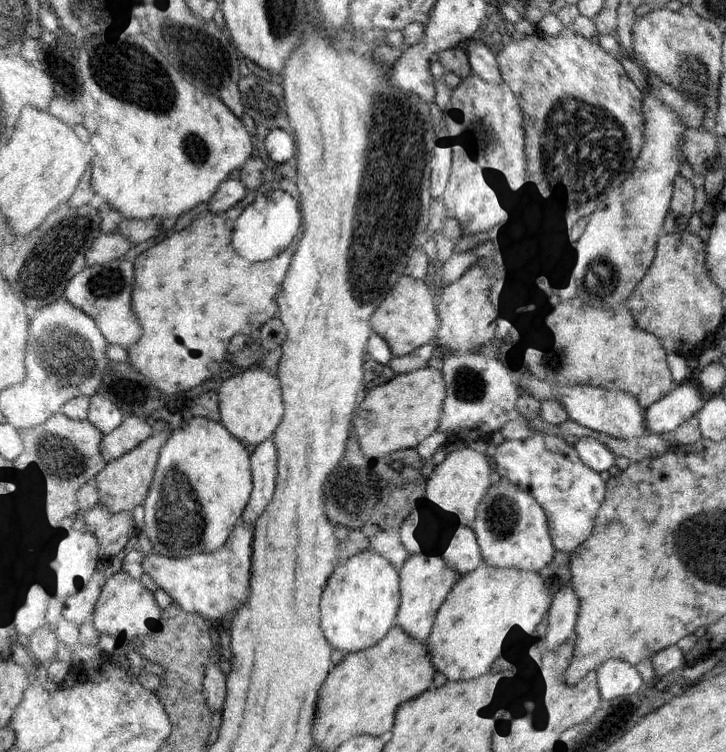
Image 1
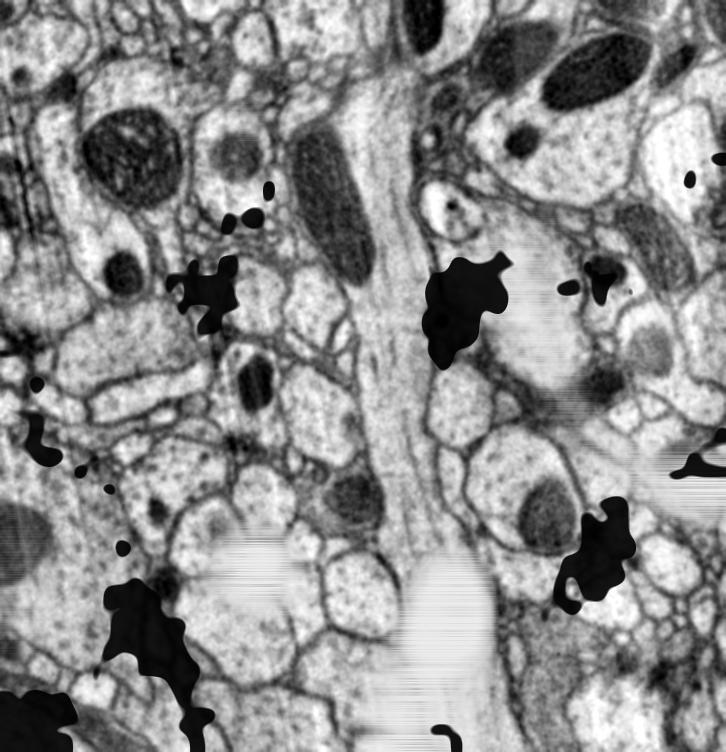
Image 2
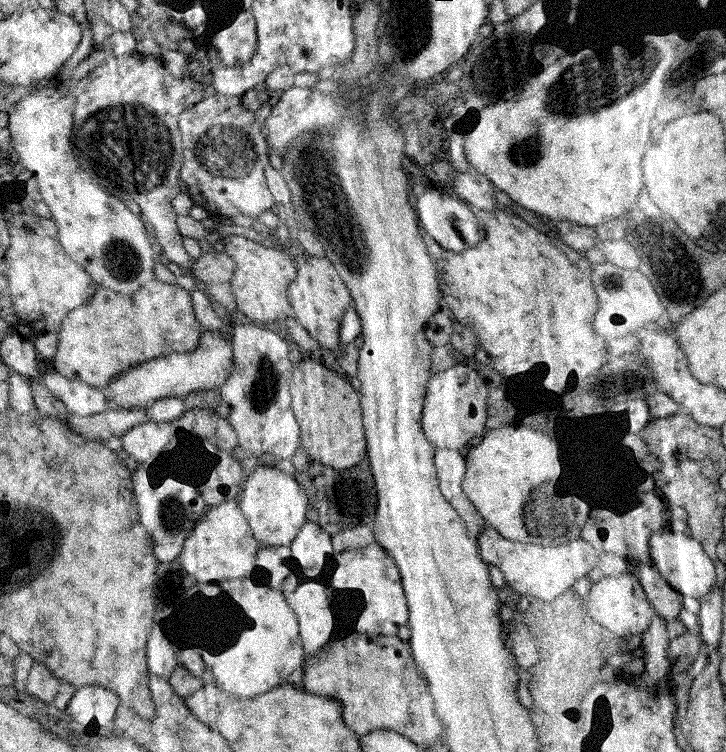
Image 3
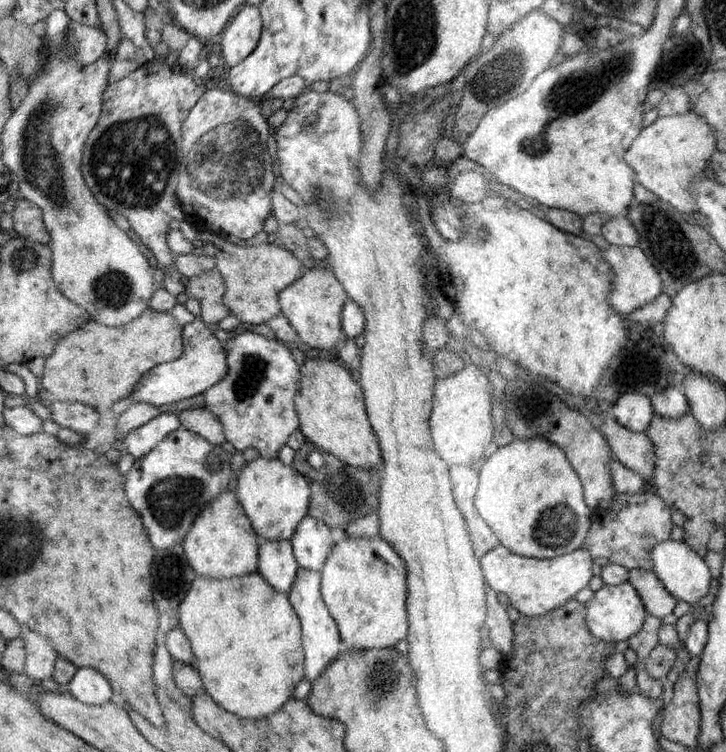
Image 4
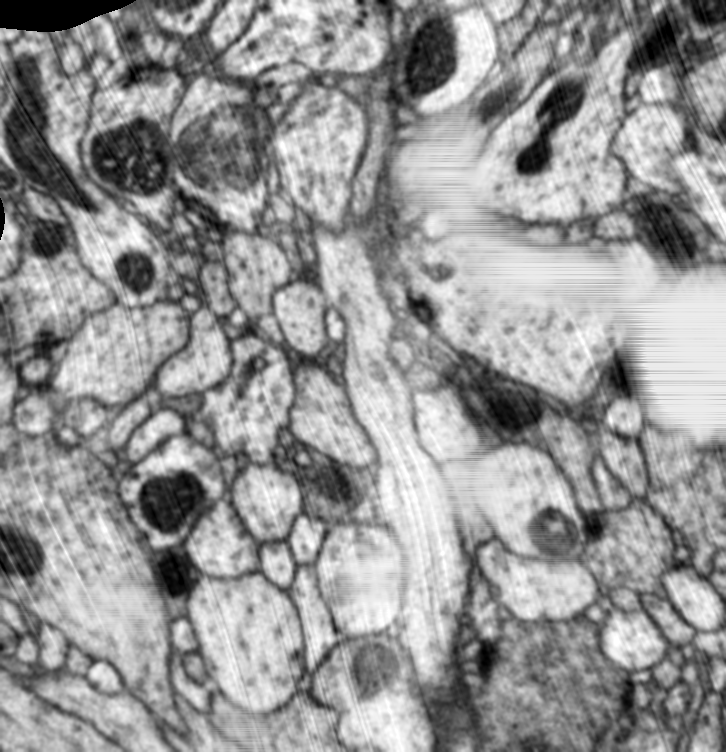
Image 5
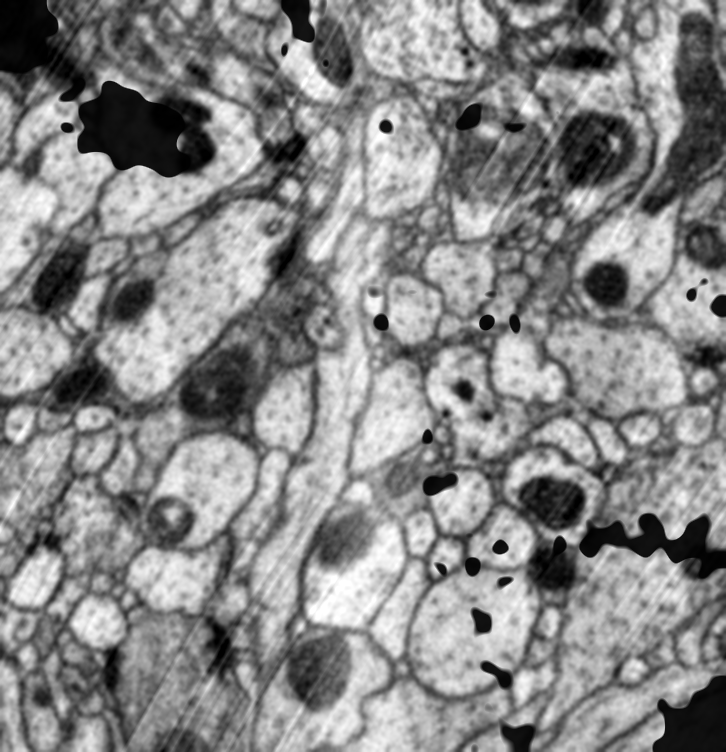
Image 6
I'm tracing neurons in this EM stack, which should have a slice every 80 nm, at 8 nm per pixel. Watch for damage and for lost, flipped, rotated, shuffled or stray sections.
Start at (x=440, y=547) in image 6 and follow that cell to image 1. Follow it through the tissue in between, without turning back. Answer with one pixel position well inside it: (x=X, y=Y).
(x=458, y=546)

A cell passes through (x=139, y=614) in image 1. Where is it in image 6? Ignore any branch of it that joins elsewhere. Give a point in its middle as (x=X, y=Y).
(x=98, y=622)

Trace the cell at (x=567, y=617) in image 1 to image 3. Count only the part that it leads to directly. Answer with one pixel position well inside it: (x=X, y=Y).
(x=163, y=661)

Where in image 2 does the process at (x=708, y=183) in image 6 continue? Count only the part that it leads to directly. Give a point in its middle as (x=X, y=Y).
(x=36, y=198)

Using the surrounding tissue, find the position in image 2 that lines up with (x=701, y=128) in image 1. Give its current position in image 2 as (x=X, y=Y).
(x=18, y=133)

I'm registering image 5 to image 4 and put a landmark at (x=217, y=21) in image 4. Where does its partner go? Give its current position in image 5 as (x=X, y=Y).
(x=205, y=11)

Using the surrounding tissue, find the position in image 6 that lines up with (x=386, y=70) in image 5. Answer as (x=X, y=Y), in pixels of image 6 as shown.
(x=361, y=65)

